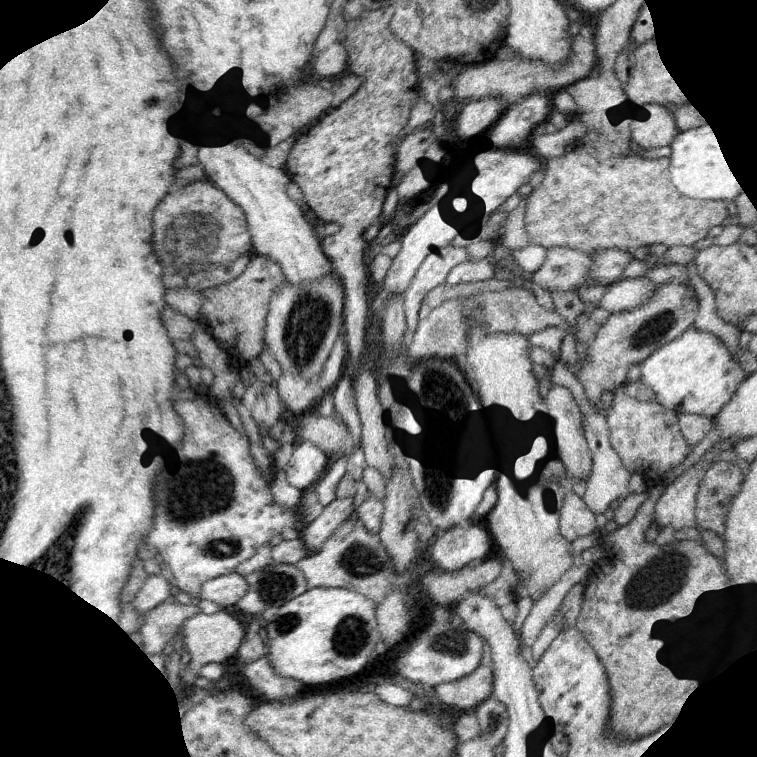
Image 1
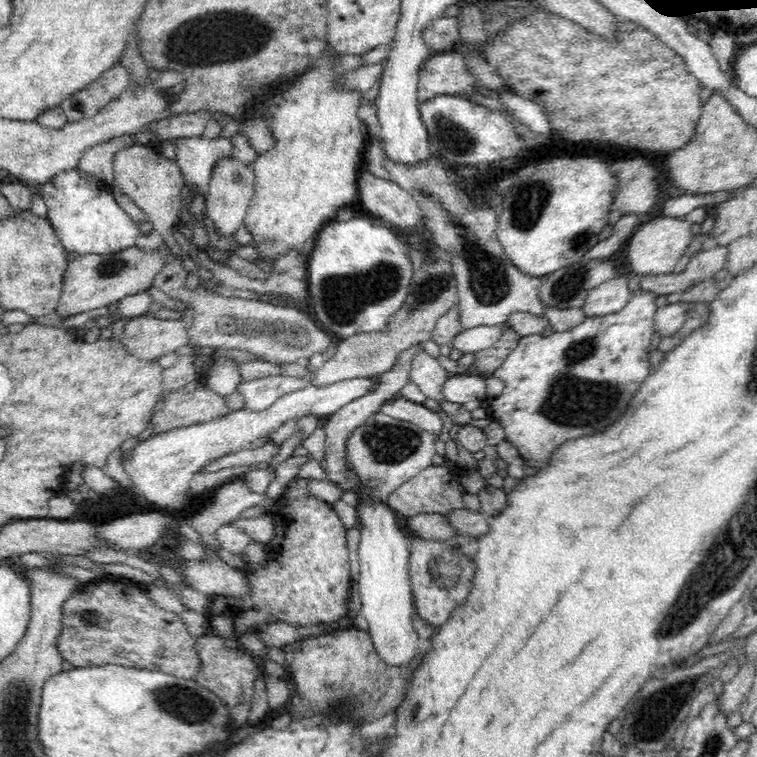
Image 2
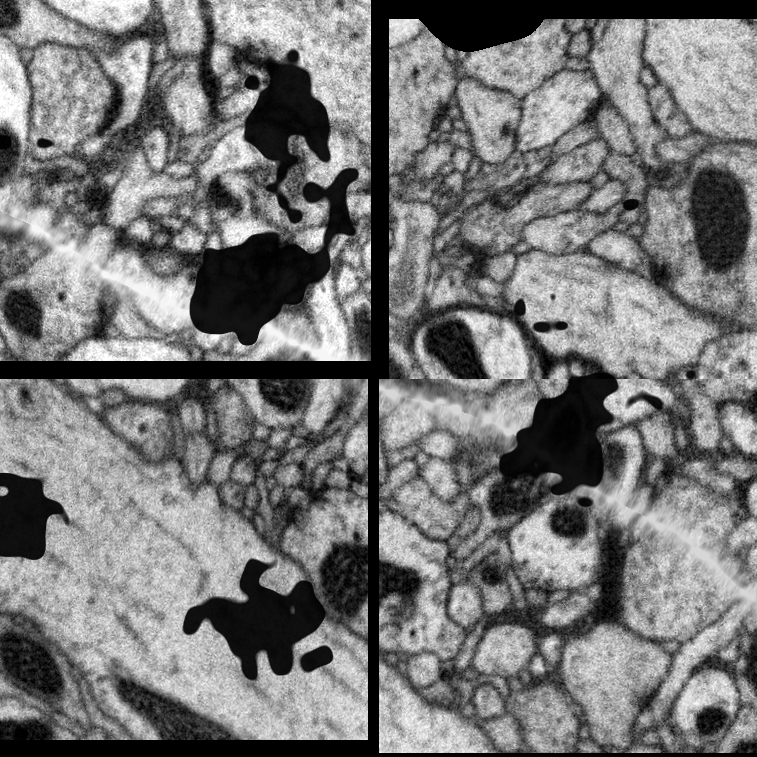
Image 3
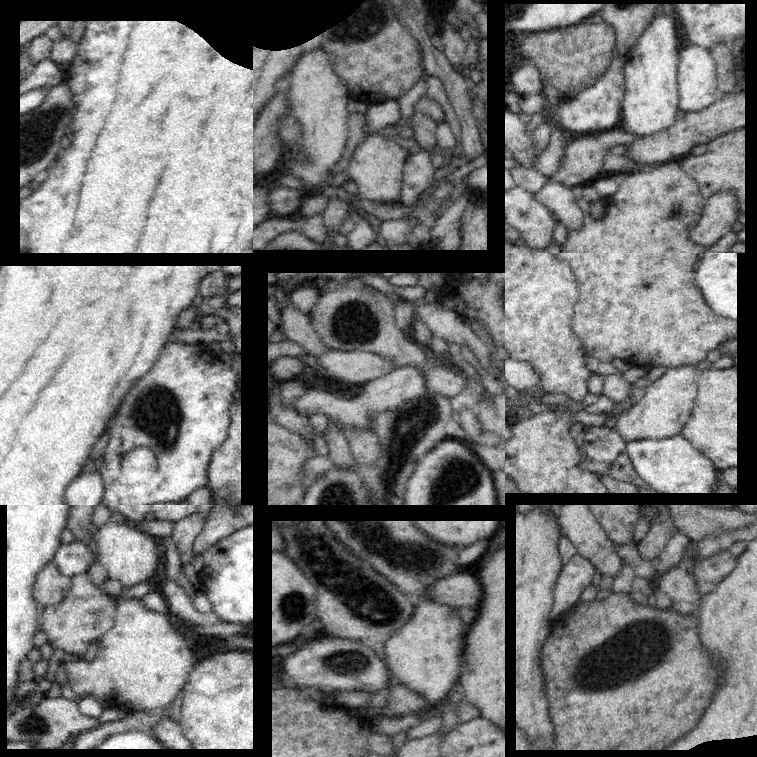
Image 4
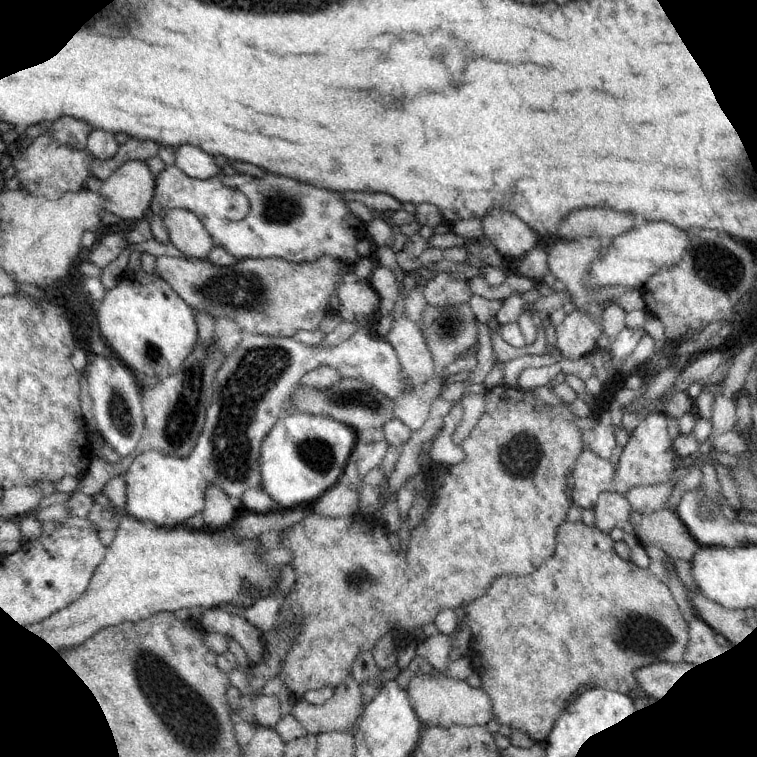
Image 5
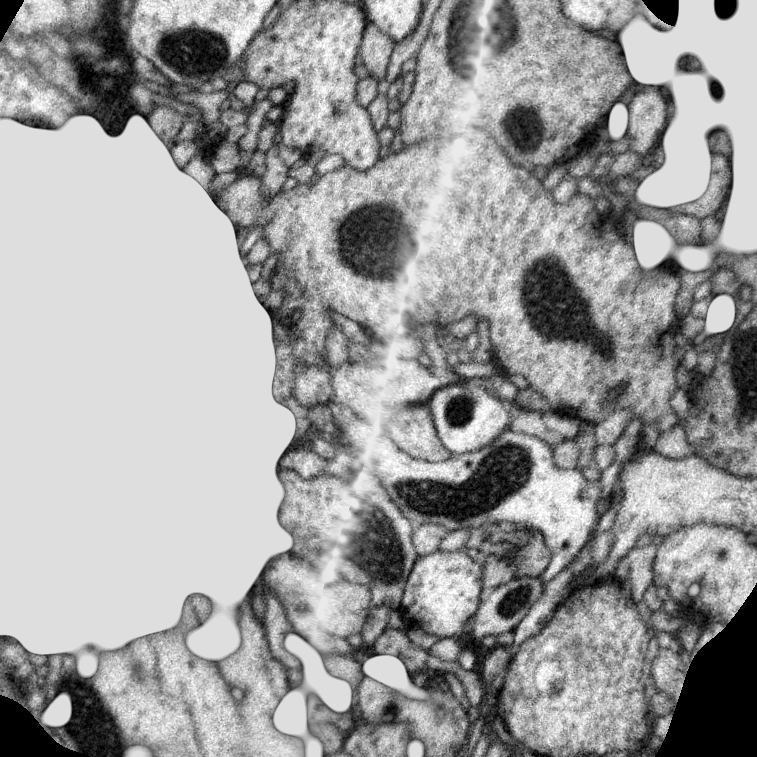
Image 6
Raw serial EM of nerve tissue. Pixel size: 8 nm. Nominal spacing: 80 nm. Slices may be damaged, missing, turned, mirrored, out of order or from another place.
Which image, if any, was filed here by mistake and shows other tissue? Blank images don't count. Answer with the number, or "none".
none

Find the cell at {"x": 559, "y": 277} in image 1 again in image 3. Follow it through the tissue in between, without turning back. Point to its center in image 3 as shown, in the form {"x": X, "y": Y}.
{"x": 438, "y": 154}

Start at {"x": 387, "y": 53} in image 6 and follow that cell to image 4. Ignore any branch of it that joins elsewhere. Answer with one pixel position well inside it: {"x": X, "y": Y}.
{"x": 583, "y": 162}

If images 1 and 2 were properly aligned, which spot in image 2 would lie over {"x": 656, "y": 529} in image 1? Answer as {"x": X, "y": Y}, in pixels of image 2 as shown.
{"x": 180, "y": 91}

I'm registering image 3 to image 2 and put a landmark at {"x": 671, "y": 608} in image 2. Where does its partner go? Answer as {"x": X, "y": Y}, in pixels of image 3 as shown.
{"x": 139, "y": 683}

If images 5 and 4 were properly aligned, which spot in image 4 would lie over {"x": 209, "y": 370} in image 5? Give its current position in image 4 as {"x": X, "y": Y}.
{"x": 330, "y": 558}

